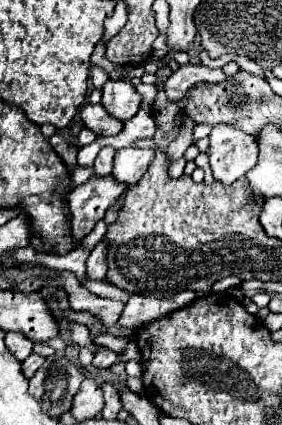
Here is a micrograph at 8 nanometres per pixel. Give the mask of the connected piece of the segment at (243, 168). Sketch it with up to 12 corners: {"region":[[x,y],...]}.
{"region":[[218,124],[210,134],[210,168],[224,186],[258,160],[256,142]]}

